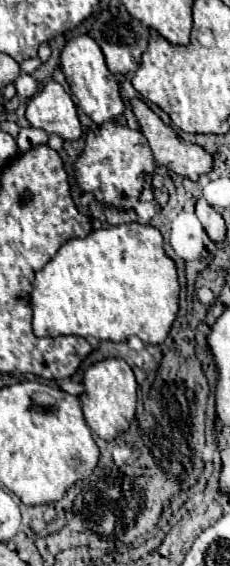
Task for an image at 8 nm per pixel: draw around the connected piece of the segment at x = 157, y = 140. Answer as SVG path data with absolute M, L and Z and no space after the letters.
M135 98L135 100L131 100L131 106L133 106L133 114L135 114L135 118L137 118L139 126L141 126L141 132L143 132L143 136L147 138L147 142L149 142L149 146L151 146L151 150L153 150L155 162L157 162L159 166L165 166L165 168L169 168L171 172L181 174L181 176L185 176L185 178L189 178L189 180L193 180L193 182L195 182L201 174L207 174L207 172L213 168L213 156L211 156L205 148L201 148L201 146L197 146L197 144L191 144L191 142L185 142L171 126L163 124L163 120L161 120L143 100Z

